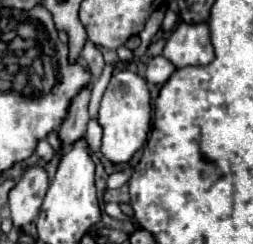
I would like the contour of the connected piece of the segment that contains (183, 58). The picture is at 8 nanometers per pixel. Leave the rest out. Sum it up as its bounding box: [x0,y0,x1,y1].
[162,23,214,69]

